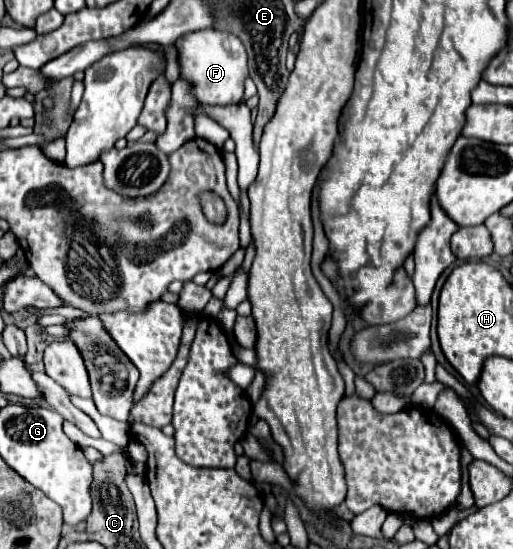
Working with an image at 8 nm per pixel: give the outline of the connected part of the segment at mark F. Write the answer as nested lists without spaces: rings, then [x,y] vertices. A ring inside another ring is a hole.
[[[194,31],[184,35],[174,45],[180,53],[180,75],[186,75],[194,83],[194,95],[198,95],[202,105],[228,105],[240,103],[244,95],[244,79],[248,77],[246,49],[238,37],[230,37],[226,31]],[[232,41],[232,49],[230,49]]]

